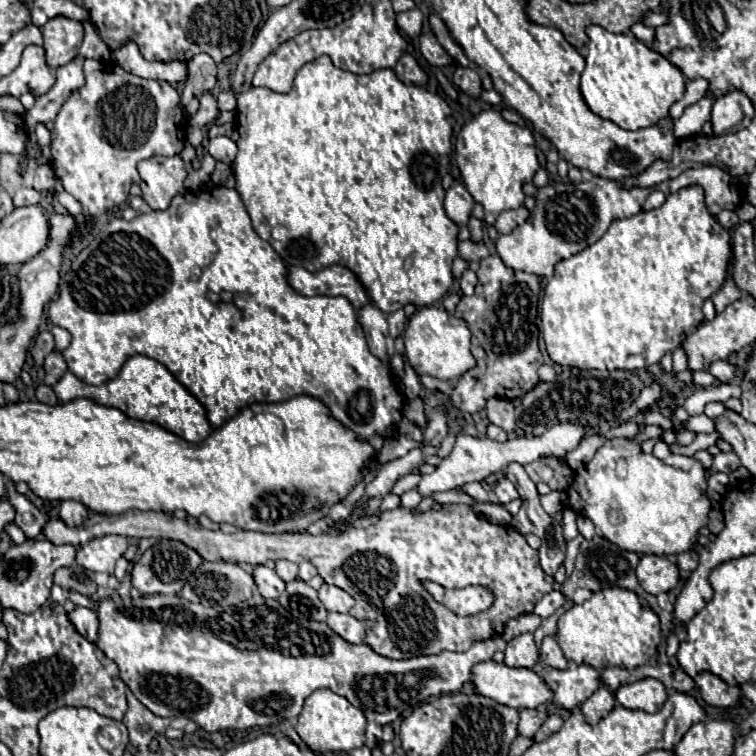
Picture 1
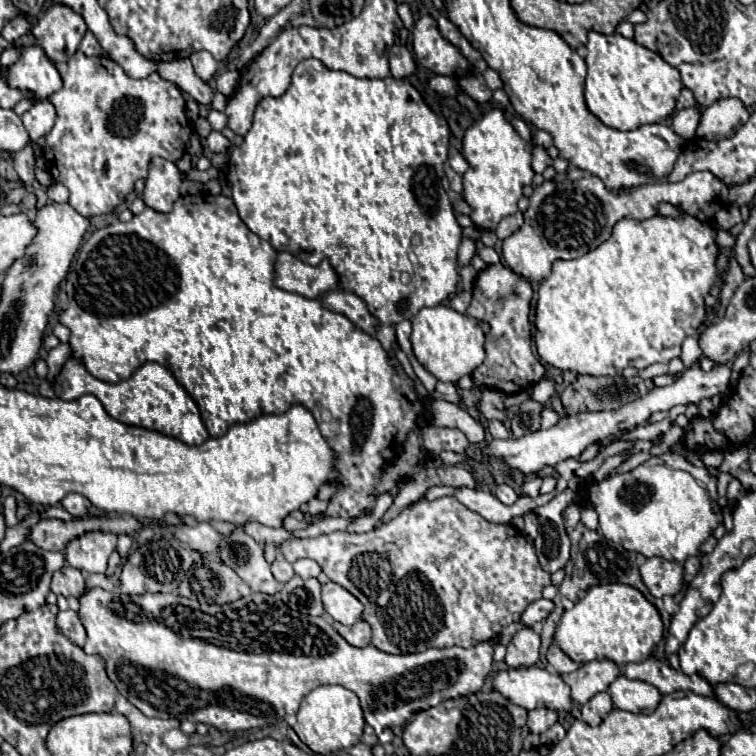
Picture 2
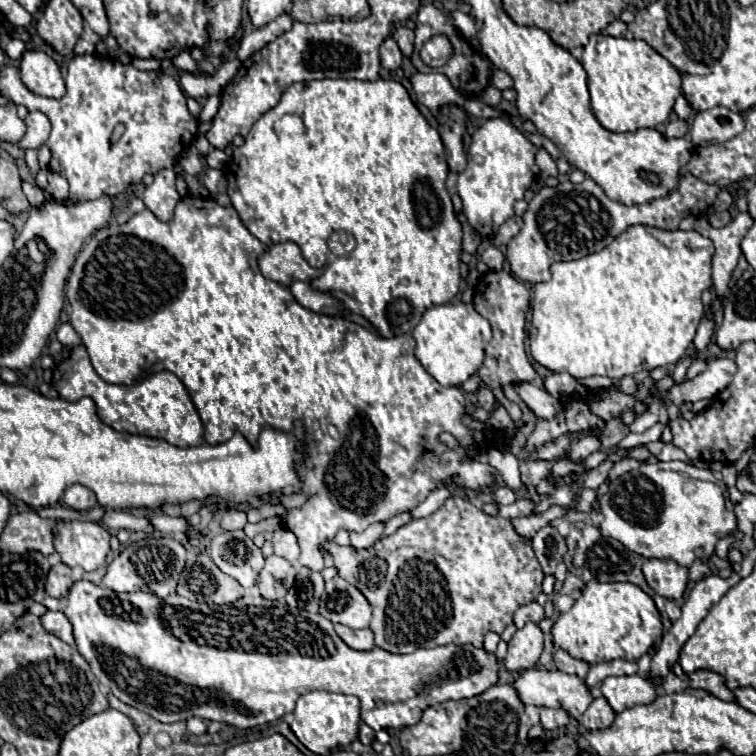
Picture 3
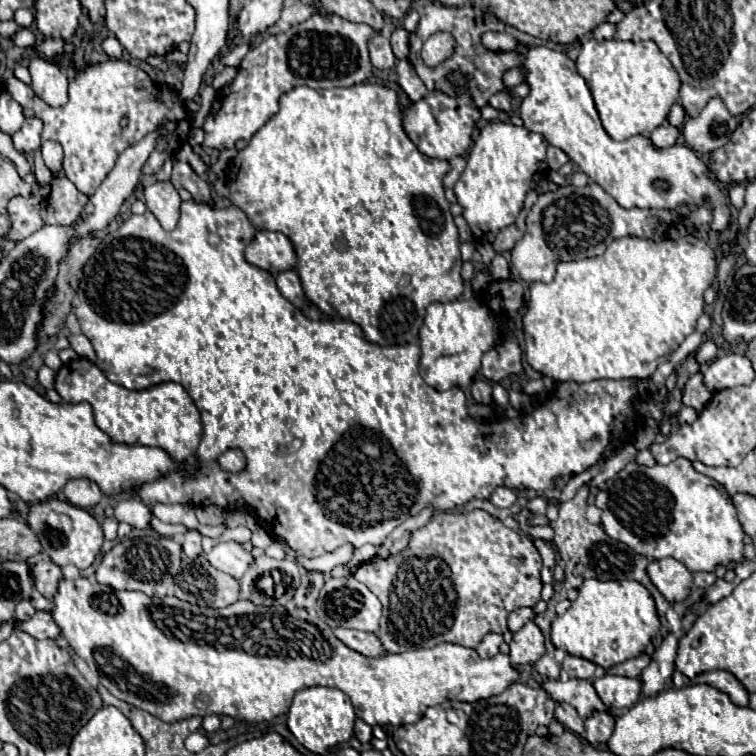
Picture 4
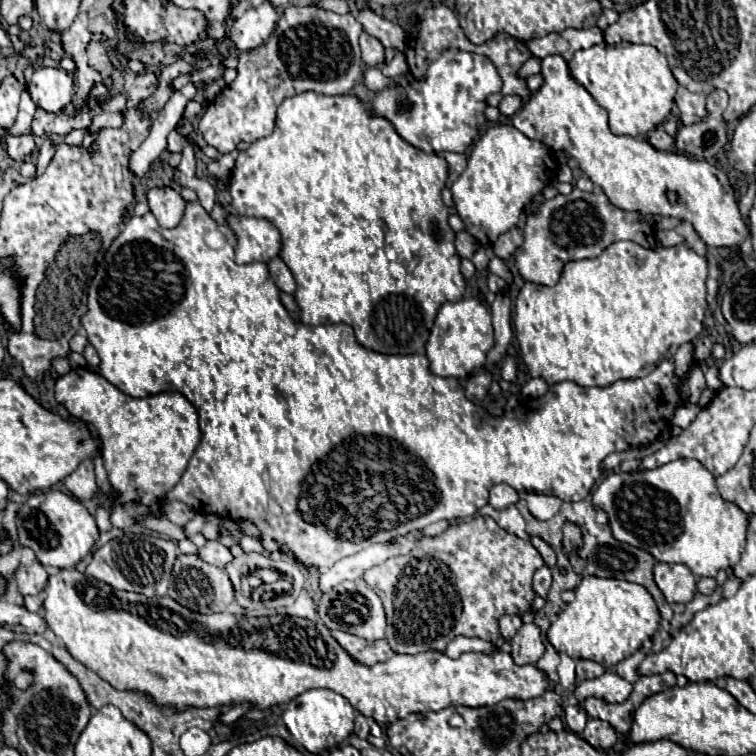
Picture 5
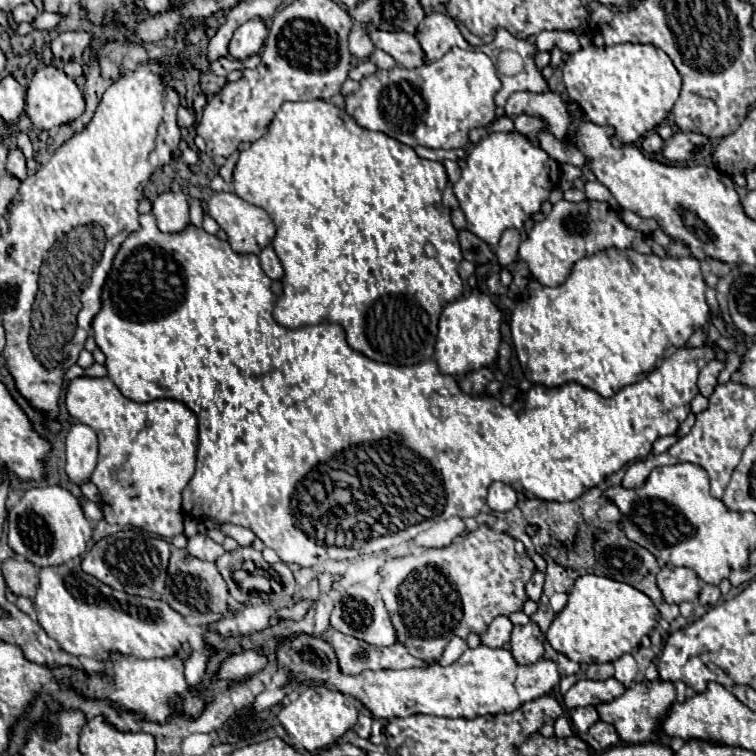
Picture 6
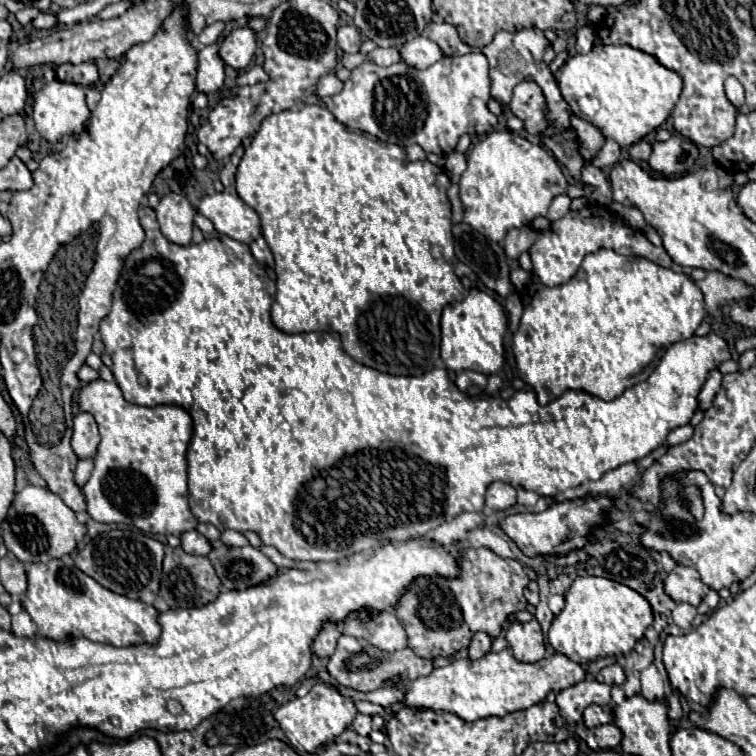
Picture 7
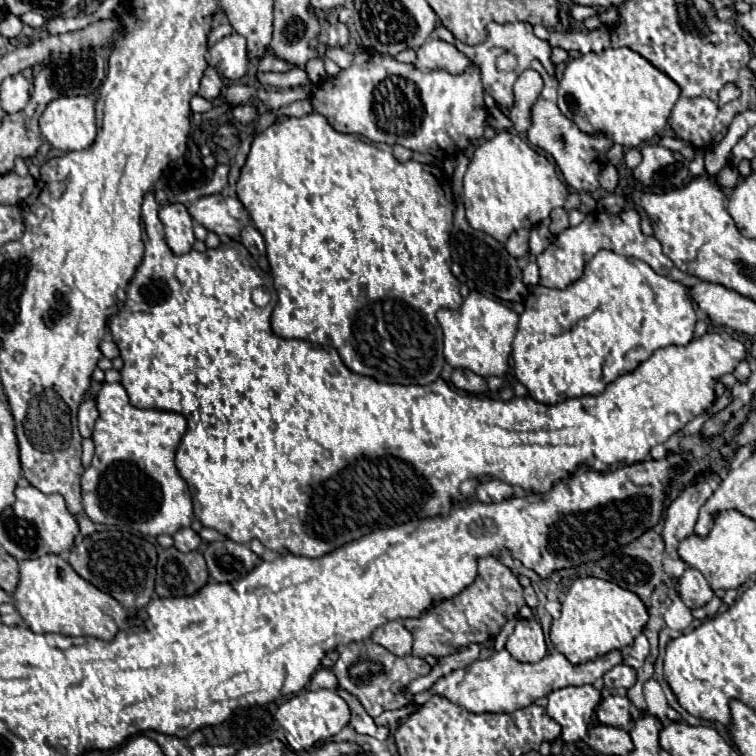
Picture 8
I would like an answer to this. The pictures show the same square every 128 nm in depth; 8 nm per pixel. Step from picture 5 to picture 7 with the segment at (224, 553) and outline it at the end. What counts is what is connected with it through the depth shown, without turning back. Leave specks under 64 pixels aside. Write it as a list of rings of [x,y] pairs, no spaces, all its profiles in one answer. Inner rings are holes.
[[[190,530],[190,532],[184,532],[182,536],[182,550],[188,552],[188,554],[200,554],[200,556],[208,556],[210,550],[212,550],[212,544],[206,536],[202,536],[200,532],[196,530]]]

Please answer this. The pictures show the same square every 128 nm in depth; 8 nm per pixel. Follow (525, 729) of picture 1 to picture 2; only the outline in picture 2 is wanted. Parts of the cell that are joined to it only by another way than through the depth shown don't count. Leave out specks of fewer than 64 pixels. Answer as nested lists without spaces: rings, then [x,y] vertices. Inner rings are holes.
[[[536,708],[536,710],[530,710],[528,712],[528,728],[530,732],[534,734],[542,734],[546,732],[554,722],[558,722],[558,716],[554,710],[548,710],[548,708]]]

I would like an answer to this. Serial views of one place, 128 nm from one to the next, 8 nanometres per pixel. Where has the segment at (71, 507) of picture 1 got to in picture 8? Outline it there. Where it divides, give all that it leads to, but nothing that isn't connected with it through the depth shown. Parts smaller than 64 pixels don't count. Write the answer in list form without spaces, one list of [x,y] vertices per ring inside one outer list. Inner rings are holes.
[[[90,398],[90,400],[84,400],[84,402],[80,404],[80,410],[78,410],[78,428],[80,428],[80,436],[82,436],[82,438],[90,438],[90,436],[92,436],[96,418],[98,418],[96,402],[94,402],[92,398]]]

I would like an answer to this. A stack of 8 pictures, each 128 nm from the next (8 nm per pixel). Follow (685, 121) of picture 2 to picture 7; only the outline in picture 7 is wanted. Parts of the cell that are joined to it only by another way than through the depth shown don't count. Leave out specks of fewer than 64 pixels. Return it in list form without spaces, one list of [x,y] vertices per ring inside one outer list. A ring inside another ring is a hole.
[[[640,140],[634,146],[630,146],[630,158],[638,162],[646,162],[652,154],[652,142],[650,140]]]

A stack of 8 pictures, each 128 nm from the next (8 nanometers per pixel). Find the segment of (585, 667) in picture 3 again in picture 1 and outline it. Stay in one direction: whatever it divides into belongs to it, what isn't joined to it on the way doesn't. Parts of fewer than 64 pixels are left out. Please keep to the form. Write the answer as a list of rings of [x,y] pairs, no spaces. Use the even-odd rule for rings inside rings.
[[[546,636],[542,640],[542,646],[540,646],[540,660],[552,668],[558,668],[558,670],[564,670],[568,666],[558,642],[552,638],[552,636]]]

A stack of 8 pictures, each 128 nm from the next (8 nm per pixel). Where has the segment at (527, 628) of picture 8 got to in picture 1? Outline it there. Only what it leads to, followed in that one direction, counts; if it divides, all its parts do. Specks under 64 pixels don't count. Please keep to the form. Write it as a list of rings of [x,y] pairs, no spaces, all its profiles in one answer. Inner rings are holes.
[[[520,634],[512,638],[504,654],[504,664],[510,668],[534,668],[534,664],[538,662],[538,648],[532,634]]]

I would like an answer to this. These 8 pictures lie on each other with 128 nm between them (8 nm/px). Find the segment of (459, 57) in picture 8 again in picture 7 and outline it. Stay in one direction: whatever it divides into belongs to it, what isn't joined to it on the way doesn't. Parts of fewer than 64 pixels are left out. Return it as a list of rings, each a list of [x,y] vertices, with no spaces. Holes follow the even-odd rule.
[[[422,36],[404,42],[398,50],[400,50],[402,62],[406,62],[408,66],[414,66],[414,68],[420,68],[420,70],[432,66],[434,62],[438,62],[444,56],[440,52],[440,48],[436,48],[436,44],[432,44],[432,40],[422,38]]]

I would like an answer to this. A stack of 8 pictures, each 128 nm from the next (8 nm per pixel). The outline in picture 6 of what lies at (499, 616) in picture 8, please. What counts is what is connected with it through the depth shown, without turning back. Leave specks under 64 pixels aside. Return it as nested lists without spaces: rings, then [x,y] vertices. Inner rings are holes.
[[[486,524],[468,532],[462,542],[448,548],[432,548],[420,556],[404,556],[386,560],[380,568],[378,592],[392,618],[396,638],[406,650],[420,660],[438,660],[452,636],[466,638],[468,634],[484,634],[490,622],[500,614],[512,614],[522,610],[526,596],[526,582],[536,572],[536,566],[528,554],[518,554],[514,548],[514,538],[506,532],[496,532]]]

